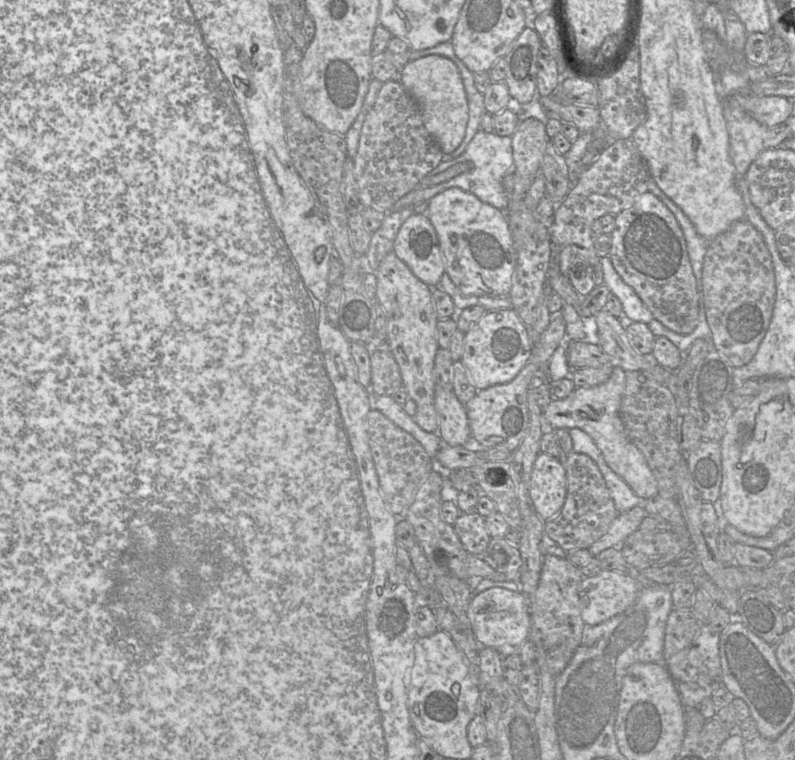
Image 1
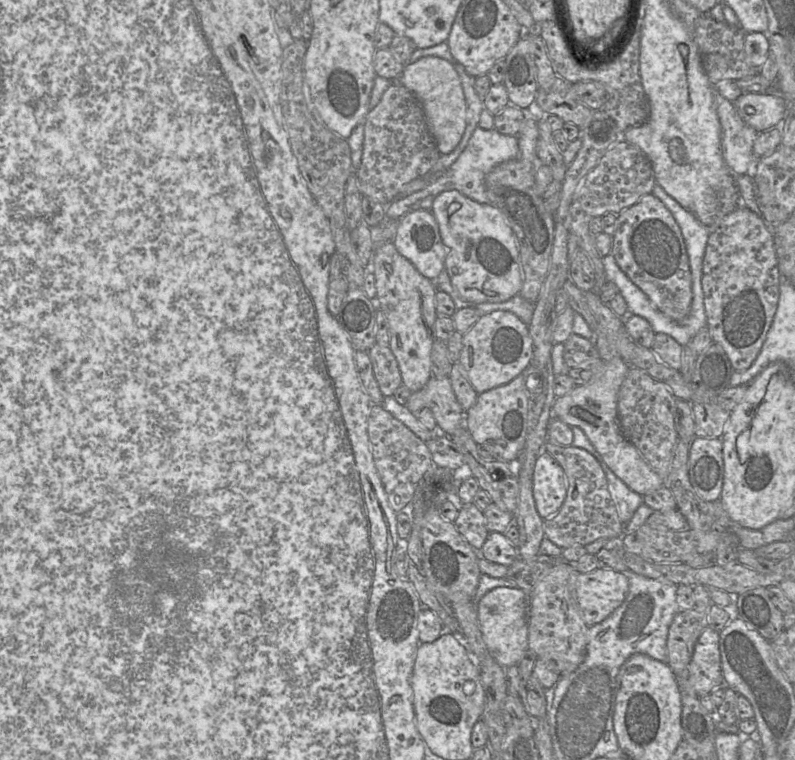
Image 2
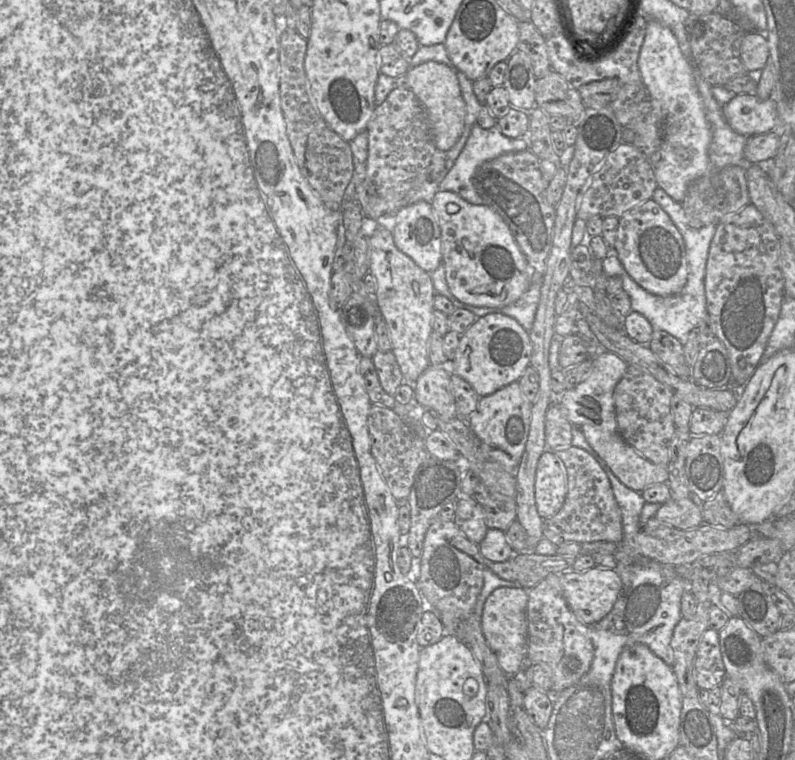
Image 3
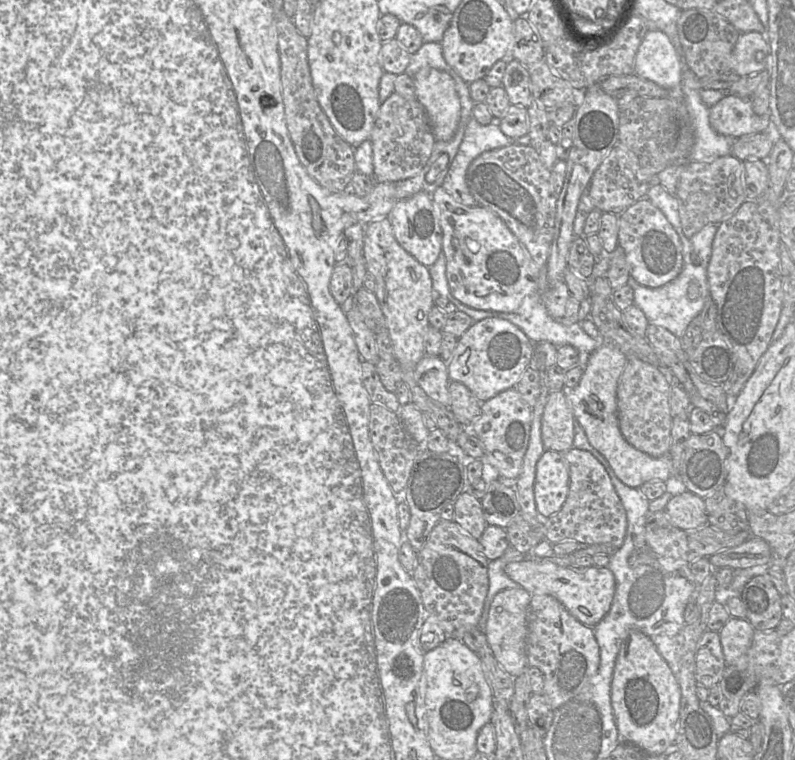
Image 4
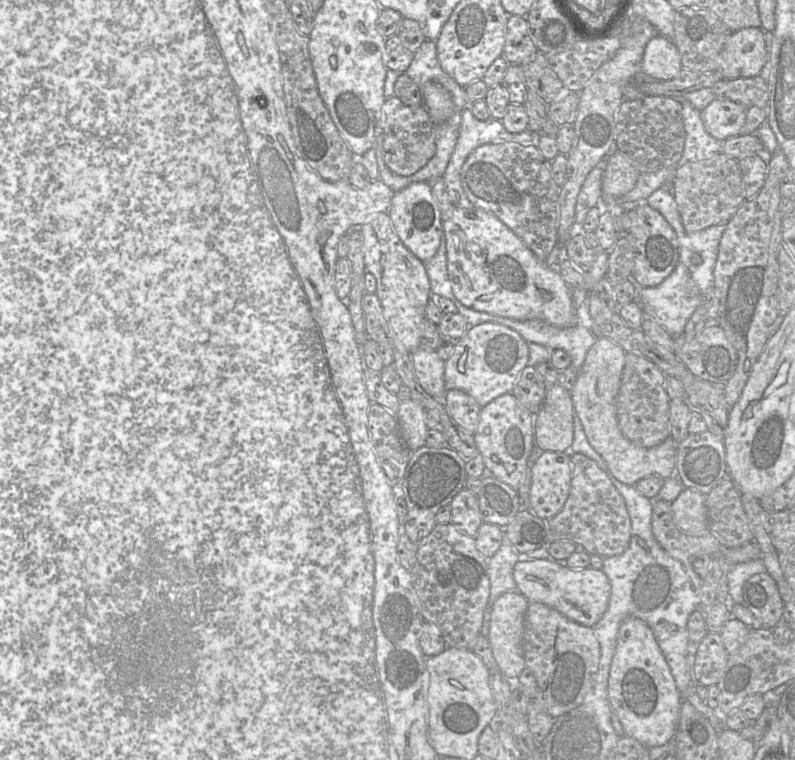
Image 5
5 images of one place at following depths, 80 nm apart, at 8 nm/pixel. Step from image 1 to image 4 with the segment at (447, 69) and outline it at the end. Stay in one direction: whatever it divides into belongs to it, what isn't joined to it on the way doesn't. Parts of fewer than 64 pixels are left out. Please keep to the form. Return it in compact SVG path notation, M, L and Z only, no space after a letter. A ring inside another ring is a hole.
M424 67L413 77L415 96L424 107L436 141L449 141L461 118L460 99L453 78L446 72Z

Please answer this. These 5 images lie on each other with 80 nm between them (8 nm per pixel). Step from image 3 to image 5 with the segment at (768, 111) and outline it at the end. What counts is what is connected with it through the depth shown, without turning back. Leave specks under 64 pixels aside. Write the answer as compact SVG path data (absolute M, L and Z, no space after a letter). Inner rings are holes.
M716 98L701 111L706 131L718 140L727 140L743 131L747 107L741 103Z

